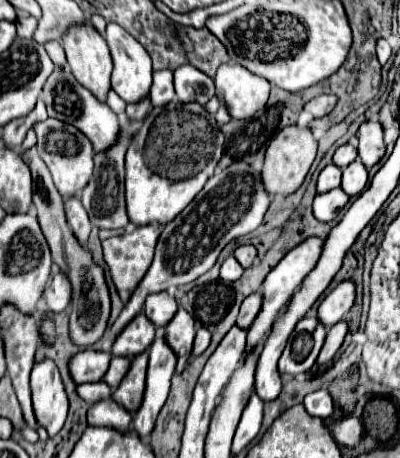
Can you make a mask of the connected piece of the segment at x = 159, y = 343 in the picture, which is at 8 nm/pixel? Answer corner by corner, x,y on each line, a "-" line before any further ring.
157,335
153,345
149,347
149,367
147,367
147,381
141,407
135,411
133,429
139,437
149,437
153,423
167,401
171,377
175,371
175,355
165,347
165,339

